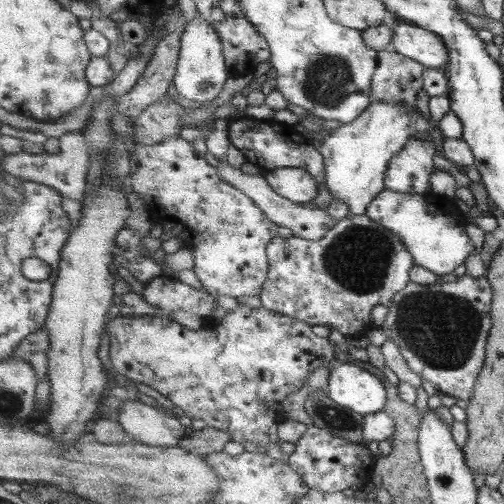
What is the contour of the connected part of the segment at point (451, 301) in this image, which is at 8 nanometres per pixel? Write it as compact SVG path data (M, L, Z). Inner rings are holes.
M465 274L455 282L428 285L411 281L394 296L386 320L379 329L399 346L409 368L419 377L431 381L440 392L456 399L470 400L475 394L479 375L486 366L486 350L493 329L493 299L494 290L487 276L475 278Z

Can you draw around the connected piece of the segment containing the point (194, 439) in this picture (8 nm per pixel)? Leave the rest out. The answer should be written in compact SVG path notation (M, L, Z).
M206 426L198 431L194 431L193 435L189 435L189 438L185 437L181 441L181 446L205 457L214 452L223 452L225 446L231 440L231 435L228 432Z

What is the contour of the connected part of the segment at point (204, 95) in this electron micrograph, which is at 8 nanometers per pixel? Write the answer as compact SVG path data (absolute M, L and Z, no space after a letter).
M197 10L194 19L188 21L183 38L174 87L179 96L196 102L212 101L221 95L229 81L230 72L226 65L226 56L221 37L215 27Z

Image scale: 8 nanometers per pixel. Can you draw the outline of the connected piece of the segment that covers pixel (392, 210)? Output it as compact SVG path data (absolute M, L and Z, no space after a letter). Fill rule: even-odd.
M386 189L369 203L366 215L401 237L407 250L414 256L415 264L443 276L451 274L461 264L466 264L475 250L473 240L465 230L463 212L449 199L435 193L403 194Z

